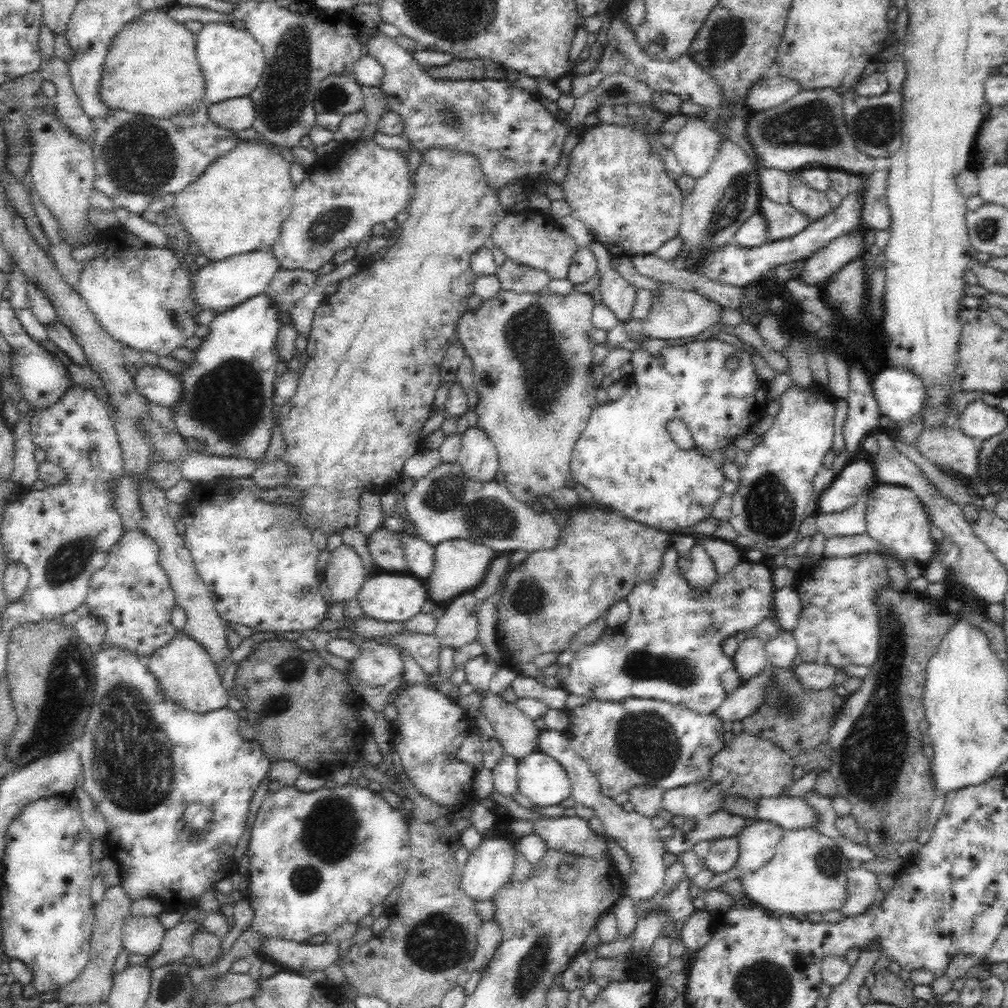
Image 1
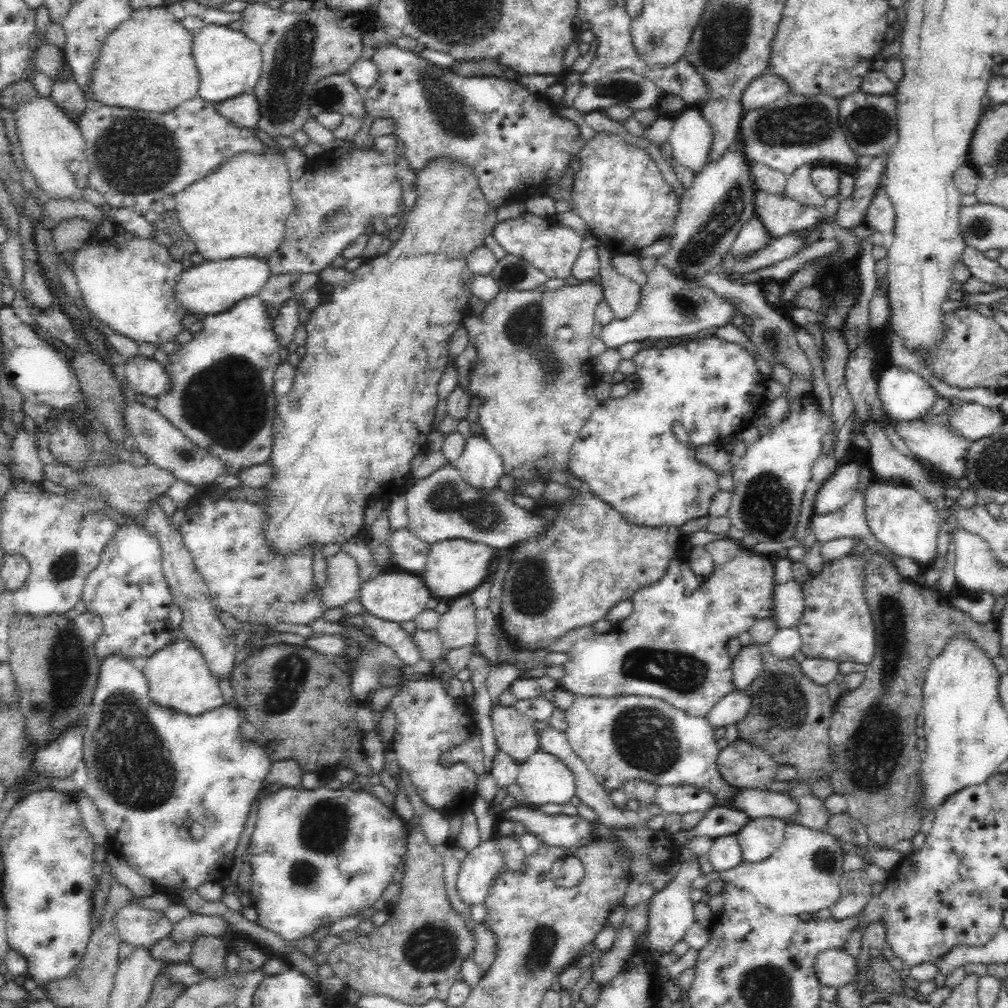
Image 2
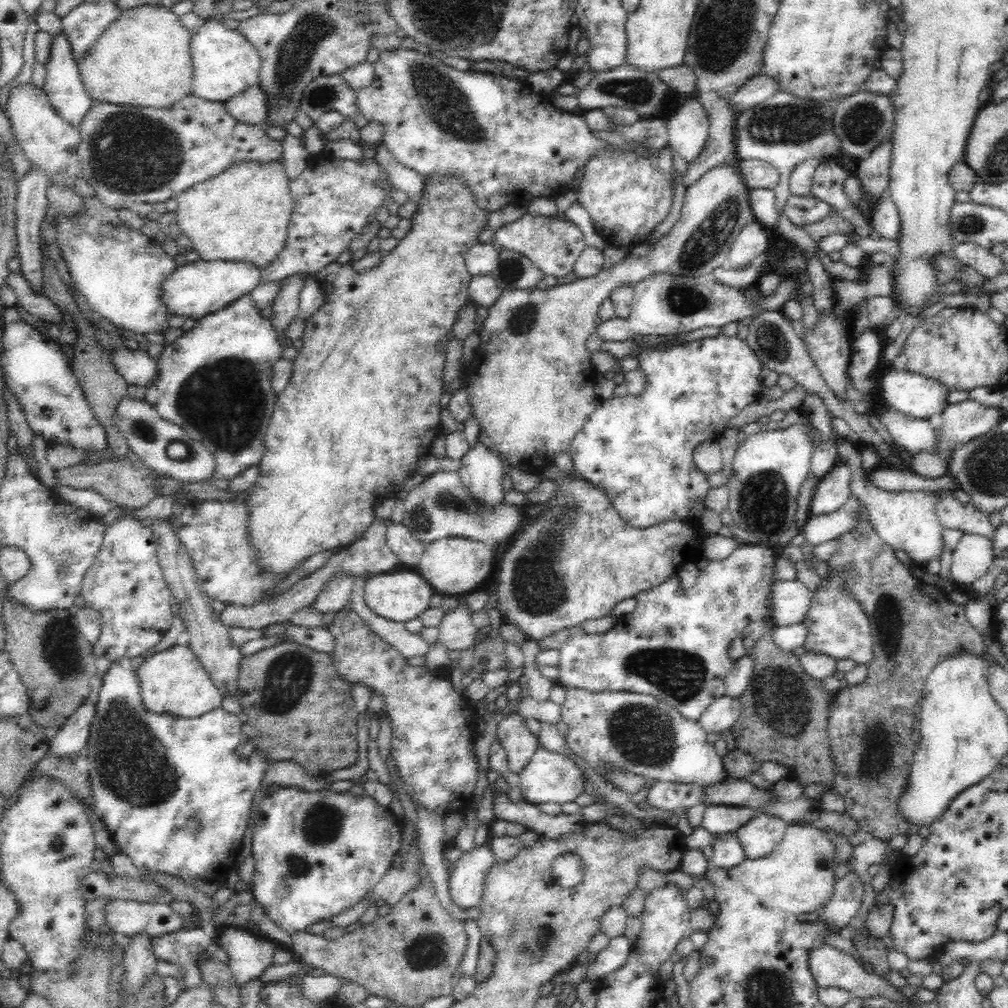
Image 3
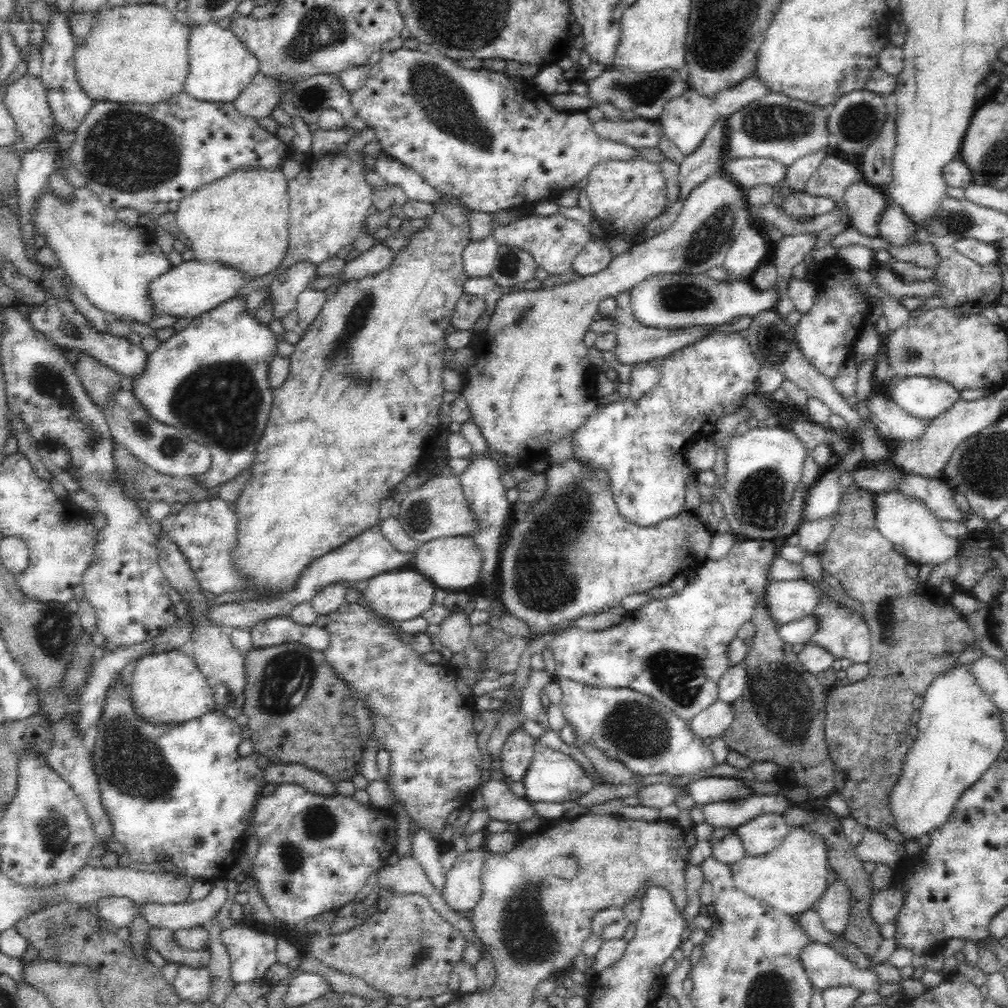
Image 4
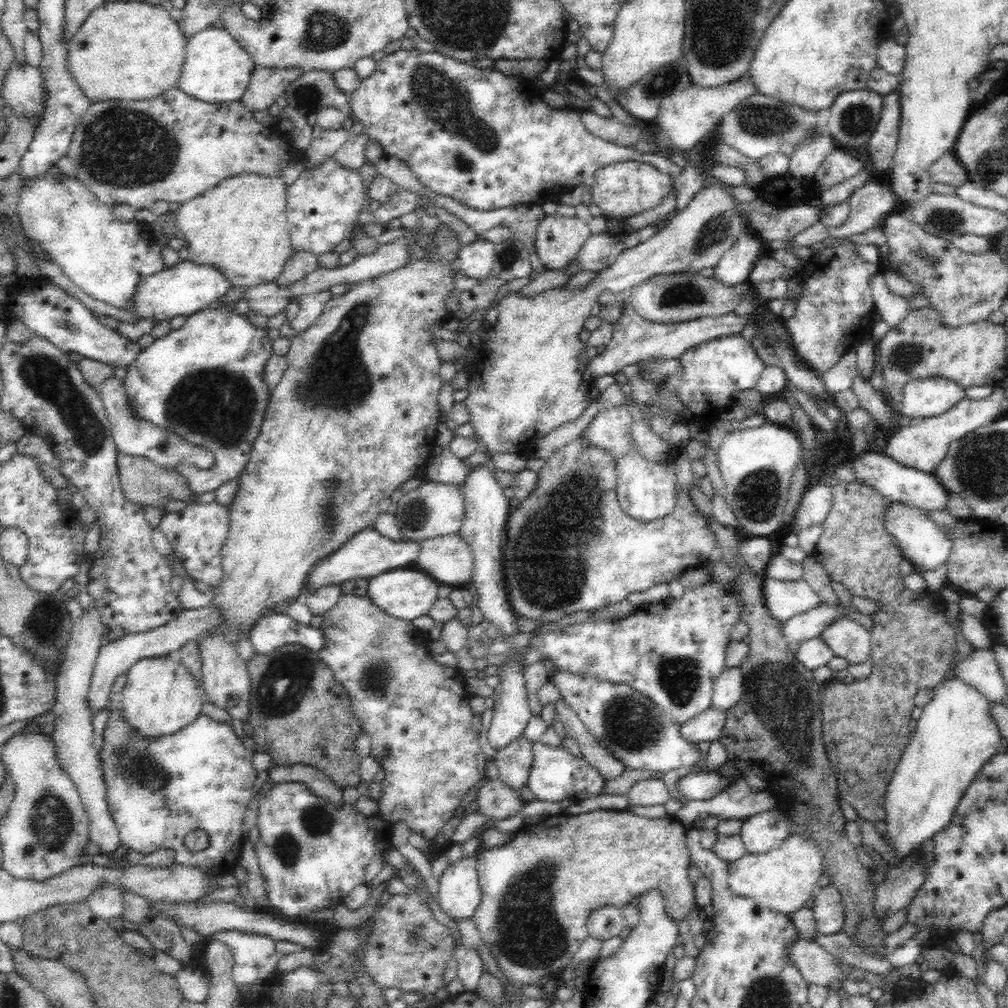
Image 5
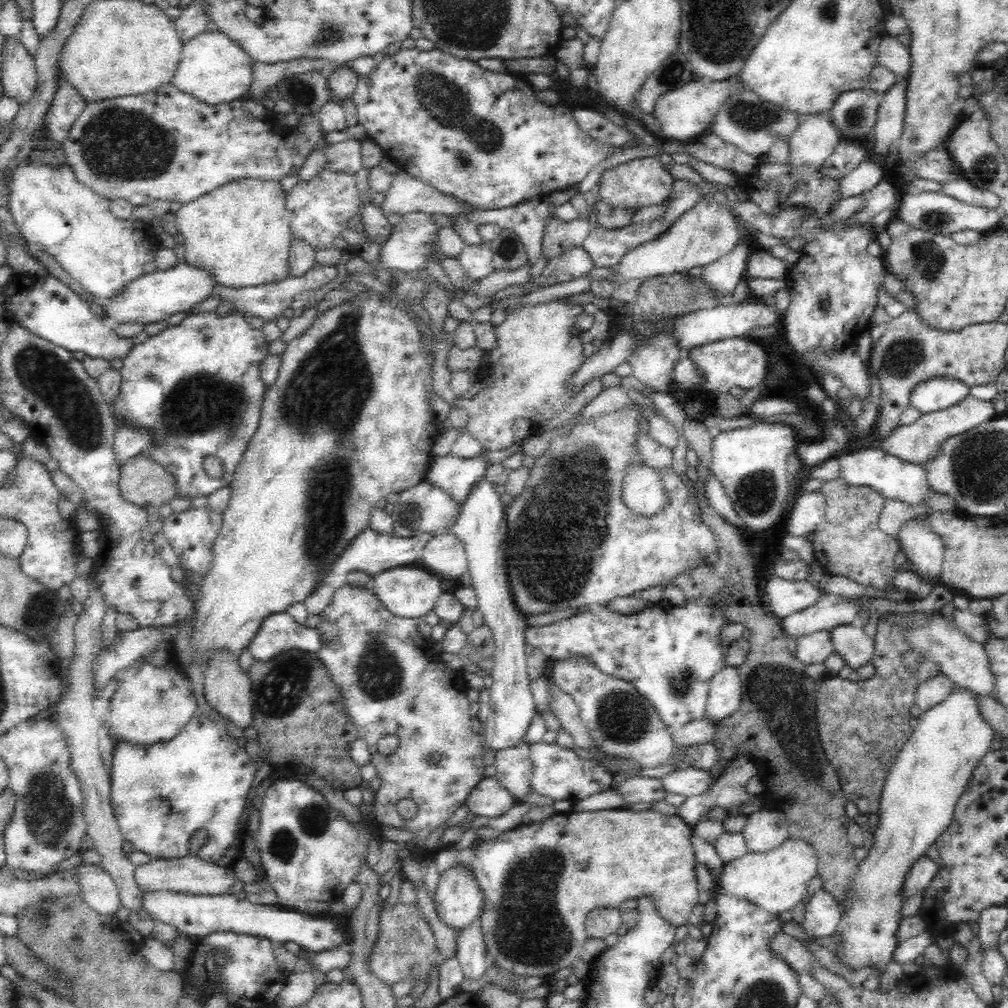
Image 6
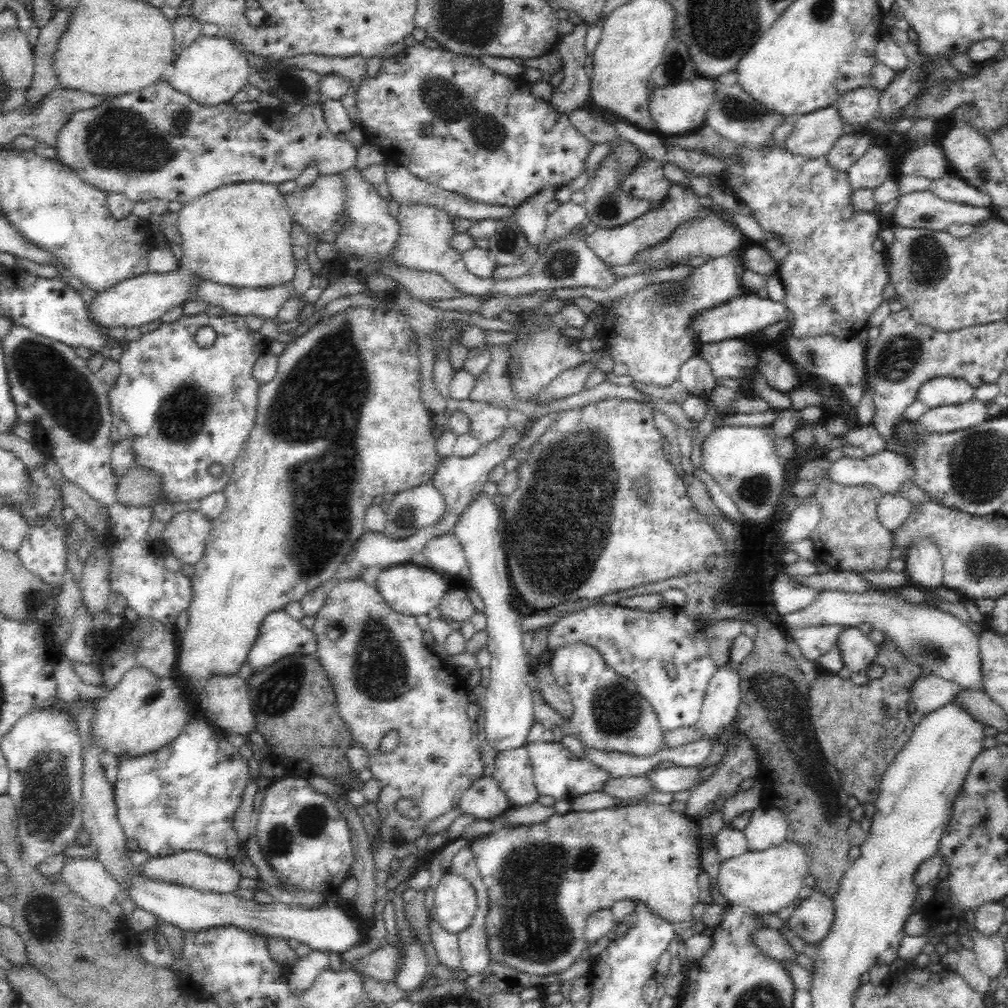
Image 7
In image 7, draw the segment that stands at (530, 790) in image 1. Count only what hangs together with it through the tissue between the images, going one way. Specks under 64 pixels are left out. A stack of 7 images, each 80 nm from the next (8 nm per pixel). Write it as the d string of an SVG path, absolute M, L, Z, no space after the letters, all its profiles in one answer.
M532 742L526 745L526 750L533 767L533 782L536 790L540 795L552 796L556 801L570 801L582 794L602 791L606 782L611 780L611 777L602 768L575 756L570 750L562 747L560 743Z

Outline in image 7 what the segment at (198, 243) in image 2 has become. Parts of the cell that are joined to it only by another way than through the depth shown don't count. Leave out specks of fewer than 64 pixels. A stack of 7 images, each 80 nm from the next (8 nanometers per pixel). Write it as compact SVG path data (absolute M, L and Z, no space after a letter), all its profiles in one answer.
M262 182L224 185L183 203L178 214L178 231L184 251L179 266L183 270L188 270L201 280L234 288L274 288L292 282L297 264L292 253L293 221L285 195L280 192L278 185Z

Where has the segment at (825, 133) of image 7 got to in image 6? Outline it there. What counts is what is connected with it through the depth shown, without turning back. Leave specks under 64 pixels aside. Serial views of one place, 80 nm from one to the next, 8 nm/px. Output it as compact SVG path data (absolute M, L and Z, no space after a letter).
M817 113L805 117L798 124L790 143L792 156L789 162L794 166L821 166L841 139L829 116L820 117Z

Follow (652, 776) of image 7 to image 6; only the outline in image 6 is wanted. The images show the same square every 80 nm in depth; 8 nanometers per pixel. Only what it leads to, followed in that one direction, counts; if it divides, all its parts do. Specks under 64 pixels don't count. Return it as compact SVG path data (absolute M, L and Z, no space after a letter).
M696 769L673 770L666 776L662 776L662 787L667 793L682 794L682 796L698 796L710 790L715 782L709 771Z

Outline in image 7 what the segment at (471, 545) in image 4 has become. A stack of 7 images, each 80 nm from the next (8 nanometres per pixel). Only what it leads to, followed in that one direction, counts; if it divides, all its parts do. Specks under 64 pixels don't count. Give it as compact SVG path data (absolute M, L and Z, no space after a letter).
M453 532L433 538L421 550L429 568L447 577L456 577L467 564L465 552Z

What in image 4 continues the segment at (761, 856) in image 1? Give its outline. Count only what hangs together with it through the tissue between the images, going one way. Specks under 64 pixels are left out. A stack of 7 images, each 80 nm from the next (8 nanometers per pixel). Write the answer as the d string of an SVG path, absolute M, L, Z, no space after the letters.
M764 813L752 817L736 829L745 856L762 856L780 846L791 828L782 814Z

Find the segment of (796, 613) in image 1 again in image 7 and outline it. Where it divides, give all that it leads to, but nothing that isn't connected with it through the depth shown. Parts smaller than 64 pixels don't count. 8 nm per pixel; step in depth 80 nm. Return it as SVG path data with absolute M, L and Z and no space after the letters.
M781 572L773 580L772 594L776 612L783 616L812 604L818 598L820 591L796 581L790 581L790 578L786 578L786 575Z

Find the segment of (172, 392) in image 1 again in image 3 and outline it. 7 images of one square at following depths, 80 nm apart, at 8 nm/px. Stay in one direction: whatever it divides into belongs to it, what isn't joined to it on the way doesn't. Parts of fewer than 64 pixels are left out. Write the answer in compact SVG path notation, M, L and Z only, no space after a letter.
M124 346L116 347L108 358L130 386L146 388L146 386L154 384L157 362L140 348L129 350Z

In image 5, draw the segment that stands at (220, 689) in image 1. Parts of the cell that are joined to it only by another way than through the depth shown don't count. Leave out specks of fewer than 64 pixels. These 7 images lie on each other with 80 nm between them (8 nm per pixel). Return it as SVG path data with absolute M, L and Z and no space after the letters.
M164 656L161 659L154 657L142 658L133 664L126 672L127 681L124 686L124 697L120 704L120 711L125 722L131 726L131 730L141 734L143 738L160 738L168 734L176 734L180 728L191 724L198 716L201 716L202 707L206 700L203 685L198 686L194 676L186 669L179 658Z

